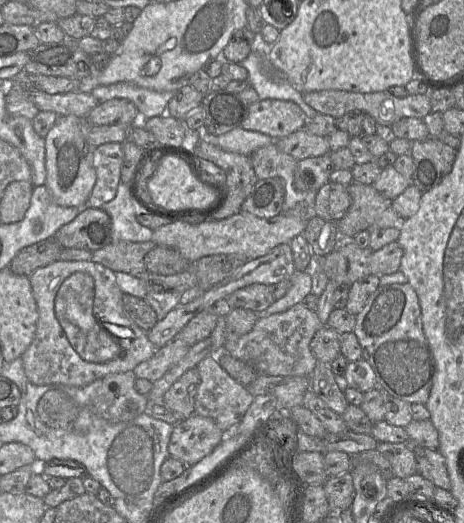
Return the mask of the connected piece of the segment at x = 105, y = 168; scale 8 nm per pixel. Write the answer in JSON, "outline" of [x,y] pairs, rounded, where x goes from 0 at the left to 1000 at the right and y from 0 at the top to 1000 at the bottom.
{"outline":[[[237,272],[213,277],[200,285],[198,300],[207,350],[188,394],[218,400],[222,390],[246,380],[261,348],[263,273]]]}

